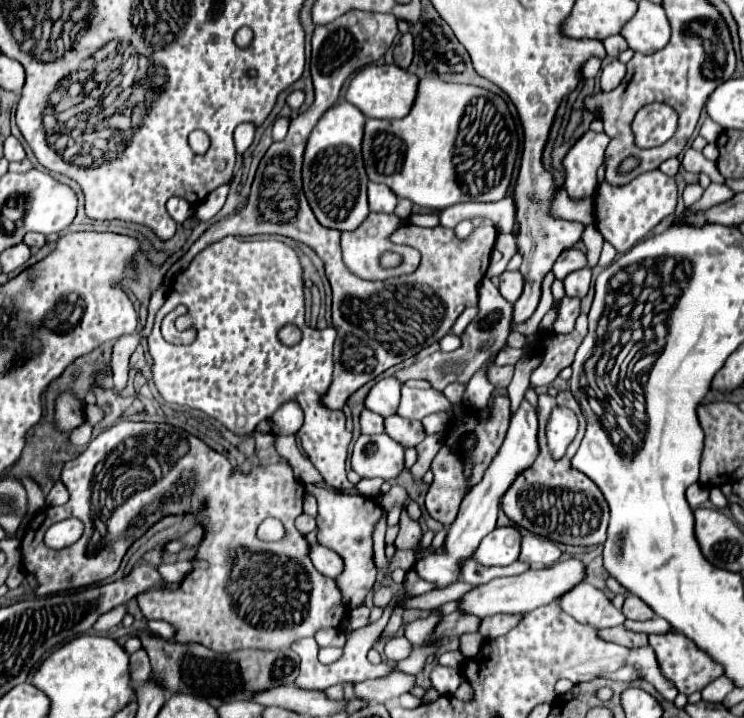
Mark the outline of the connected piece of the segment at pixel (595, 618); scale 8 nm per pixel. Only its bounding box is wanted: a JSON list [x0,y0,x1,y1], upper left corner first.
[559,582,627,628]

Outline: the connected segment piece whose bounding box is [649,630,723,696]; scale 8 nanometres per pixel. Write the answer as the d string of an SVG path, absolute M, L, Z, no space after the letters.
M671 630L667 634L649 634L649 646L655 650L663 674L667 674L667 678L677 686L677 690L687 696L703 690L709 682L723 676L723 668L717 662L707 658L707 654L703 654L703 650L699 650L689 638L685 638L683 634L675 632L675 630Z

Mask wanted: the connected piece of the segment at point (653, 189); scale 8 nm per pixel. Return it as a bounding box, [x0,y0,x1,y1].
[595,170,677,254]

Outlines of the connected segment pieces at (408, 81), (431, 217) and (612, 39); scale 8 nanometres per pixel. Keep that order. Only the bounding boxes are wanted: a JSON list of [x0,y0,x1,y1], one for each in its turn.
[[345,64,419,120],[409,214,439,228],[603,34,627,58]]

